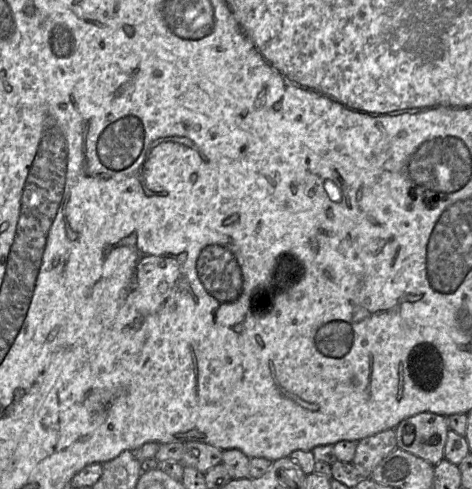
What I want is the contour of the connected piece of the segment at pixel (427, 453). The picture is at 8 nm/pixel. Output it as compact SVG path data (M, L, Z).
M431 412L418 413L400 421L394 431L398 448L434 466L444 458L449 431L446 416Z

